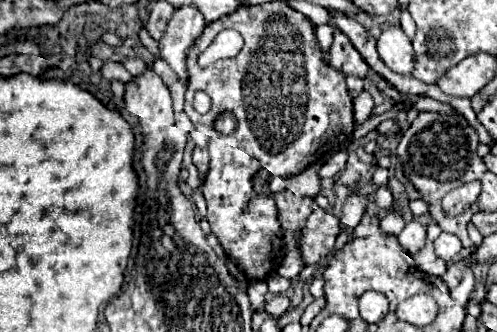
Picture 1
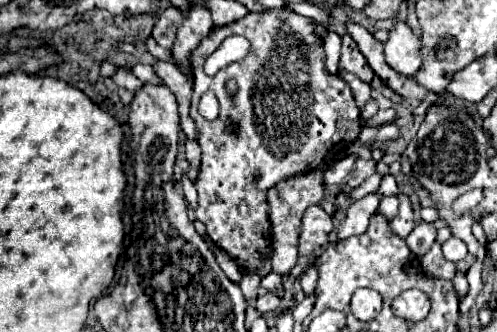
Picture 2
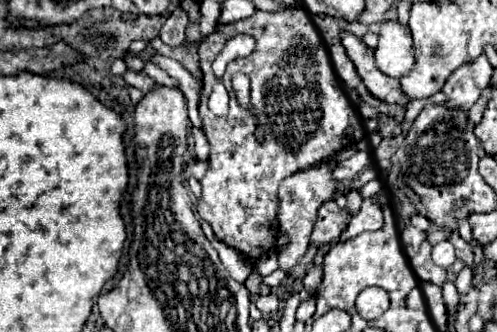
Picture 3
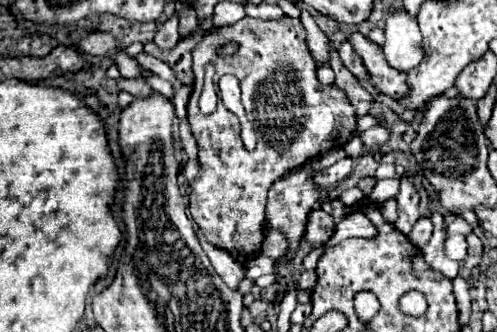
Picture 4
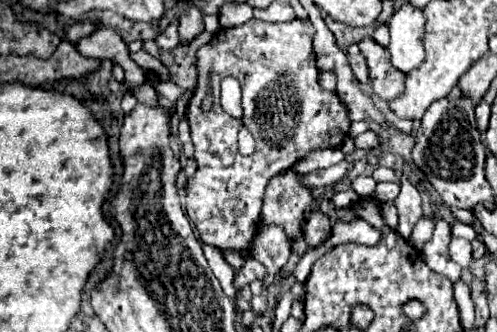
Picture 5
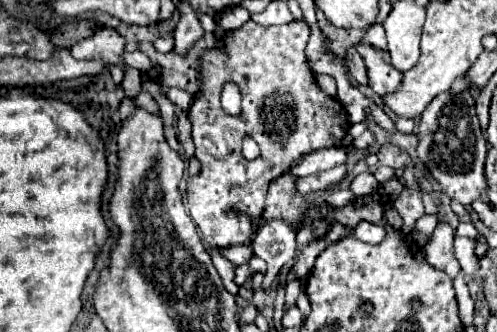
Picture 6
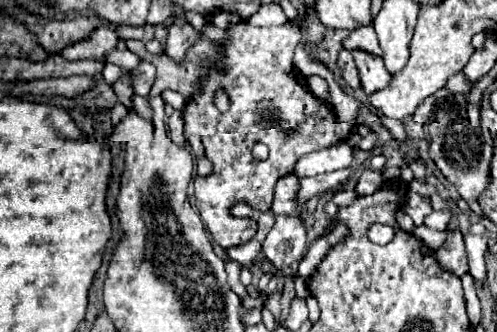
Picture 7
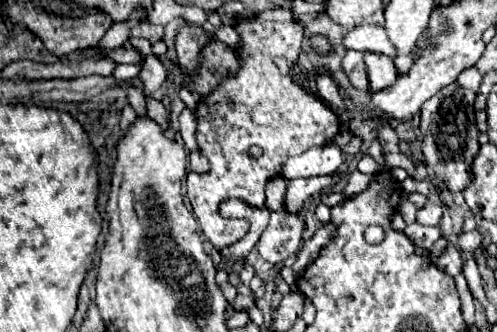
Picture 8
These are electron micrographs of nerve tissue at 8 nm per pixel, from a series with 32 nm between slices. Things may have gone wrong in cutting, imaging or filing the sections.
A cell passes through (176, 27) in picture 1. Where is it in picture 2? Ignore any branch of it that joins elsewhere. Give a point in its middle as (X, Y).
(197, 26)

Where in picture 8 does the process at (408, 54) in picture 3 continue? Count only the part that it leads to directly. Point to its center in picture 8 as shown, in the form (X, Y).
(409, 15)

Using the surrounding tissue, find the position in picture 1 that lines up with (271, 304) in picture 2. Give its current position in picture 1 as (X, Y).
(278, 308)

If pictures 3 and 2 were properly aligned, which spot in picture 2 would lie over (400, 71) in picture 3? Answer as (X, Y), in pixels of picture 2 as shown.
(410, 67)

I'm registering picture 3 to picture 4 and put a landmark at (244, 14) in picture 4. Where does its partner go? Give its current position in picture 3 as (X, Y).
(257, 11)

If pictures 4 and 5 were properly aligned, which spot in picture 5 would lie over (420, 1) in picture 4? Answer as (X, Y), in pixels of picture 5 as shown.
(423, 0)

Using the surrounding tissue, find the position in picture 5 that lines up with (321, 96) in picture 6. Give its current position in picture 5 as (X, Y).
(320, 95)

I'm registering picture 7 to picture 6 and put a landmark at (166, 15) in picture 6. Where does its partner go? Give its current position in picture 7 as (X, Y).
(157, 15)

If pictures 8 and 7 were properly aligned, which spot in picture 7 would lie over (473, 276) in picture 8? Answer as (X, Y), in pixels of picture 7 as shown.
(480, 276)

